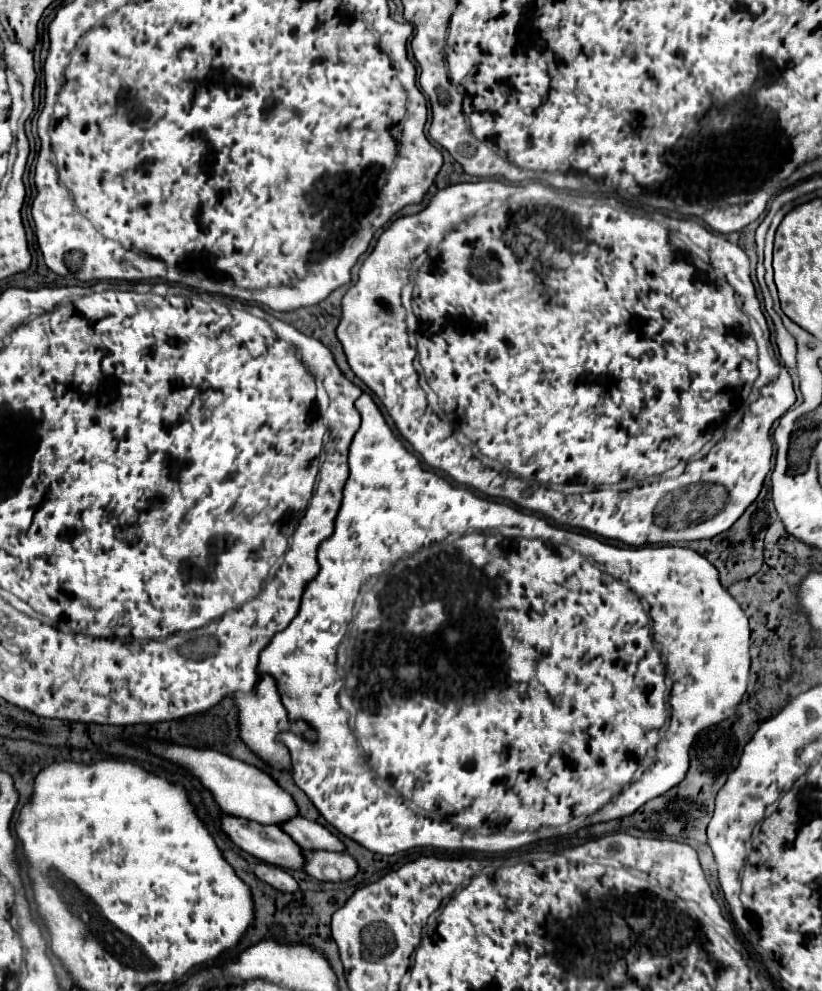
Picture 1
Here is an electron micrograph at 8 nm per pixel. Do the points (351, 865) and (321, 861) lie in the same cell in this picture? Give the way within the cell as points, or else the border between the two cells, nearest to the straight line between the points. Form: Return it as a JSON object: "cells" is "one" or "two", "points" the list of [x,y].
{"cells":"one","points":[[336,857]]}

